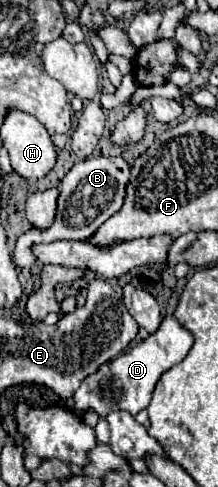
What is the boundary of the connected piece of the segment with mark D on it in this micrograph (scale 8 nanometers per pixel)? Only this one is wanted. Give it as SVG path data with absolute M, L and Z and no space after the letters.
M172 316L164 318L158 330L152 332L146 340L138 342L118 358L102 364L98 372L86 376L86 380L82 380L80 388L74 392L74 402L76 402L74 408L94 410L100 418L106 418L110 410L126 410L132 416L136 416L140 410L144 410L150 404L154 384L158 382L158 378L168 368L184 360L184 356L192 348L192 342L194 338L186 328L182 328Z

